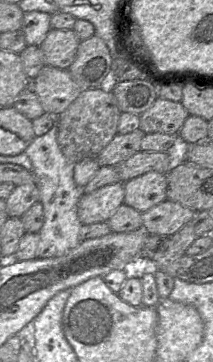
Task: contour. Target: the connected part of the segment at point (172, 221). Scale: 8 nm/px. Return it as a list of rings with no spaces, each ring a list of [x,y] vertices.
[[[167,199],[142,213],[142,228],[148,235],[170,237],[192,220],[196,213]]]

